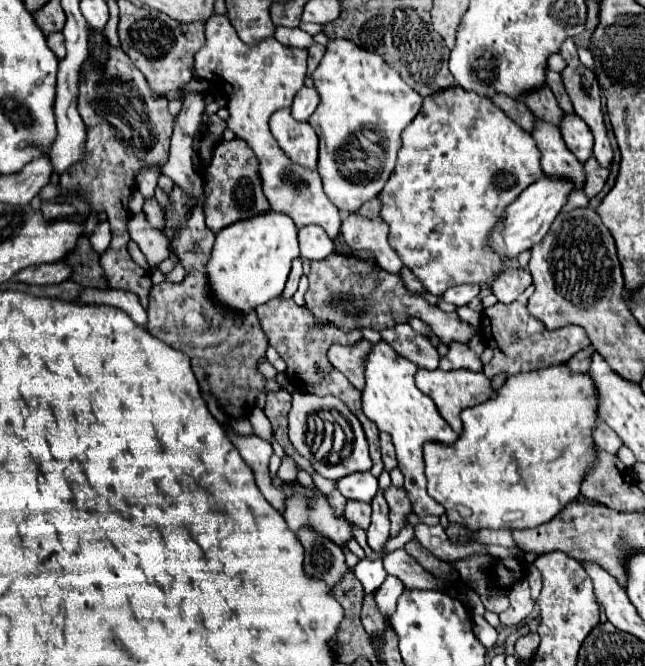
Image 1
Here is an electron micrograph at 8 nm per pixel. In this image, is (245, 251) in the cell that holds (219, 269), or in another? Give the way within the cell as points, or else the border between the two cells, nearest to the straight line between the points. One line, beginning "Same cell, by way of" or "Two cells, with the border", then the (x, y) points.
Same cell, by way of (215, 273), (229, 278)

